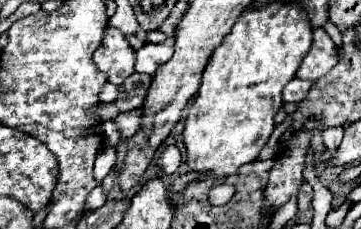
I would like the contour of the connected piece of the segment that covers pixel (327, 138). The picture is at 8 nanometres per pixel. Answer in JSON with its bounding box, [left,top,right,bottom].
[322,126,342,156]

